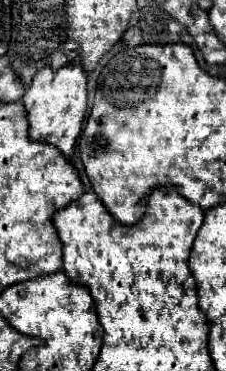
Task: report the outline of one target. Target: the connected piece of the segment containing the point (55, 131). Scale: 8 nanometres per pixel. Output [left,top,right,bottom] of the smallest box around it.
[22,64,86,156]

